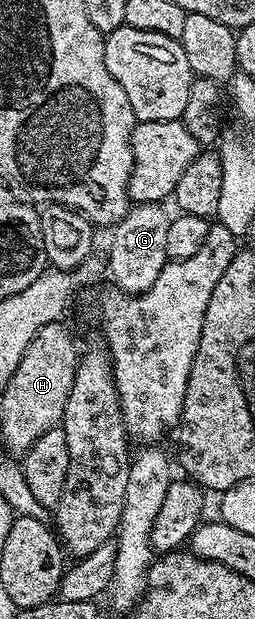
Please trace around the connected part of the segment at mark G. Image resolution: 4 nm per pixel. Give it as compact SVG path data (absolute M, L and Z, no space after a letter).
M139 203L130 206L128 214L112 228L113 240L109 243L109 271L113 274L116 290L126 295L142 295L155 283L155 277L165 268L169 259L167 253L167 229L169 228L170 212L164 211L161 203Z

